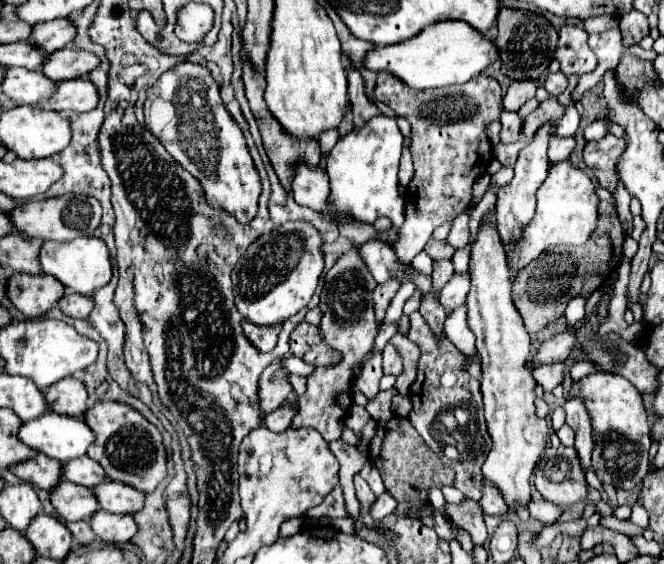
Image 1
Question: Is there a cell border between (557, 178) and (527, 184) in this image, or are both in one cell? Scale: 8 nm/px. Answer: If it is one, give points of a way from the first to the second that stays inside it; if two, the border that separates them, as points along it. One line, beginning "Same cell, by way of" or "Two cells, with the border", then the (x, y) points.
Two cells, with the border (514, 237), (520, 236), (521, 228), (524, 228), (525, 224), (532, 220), (536, 210), (536, 191), (548, 178), (549, 164), (551, 163)

